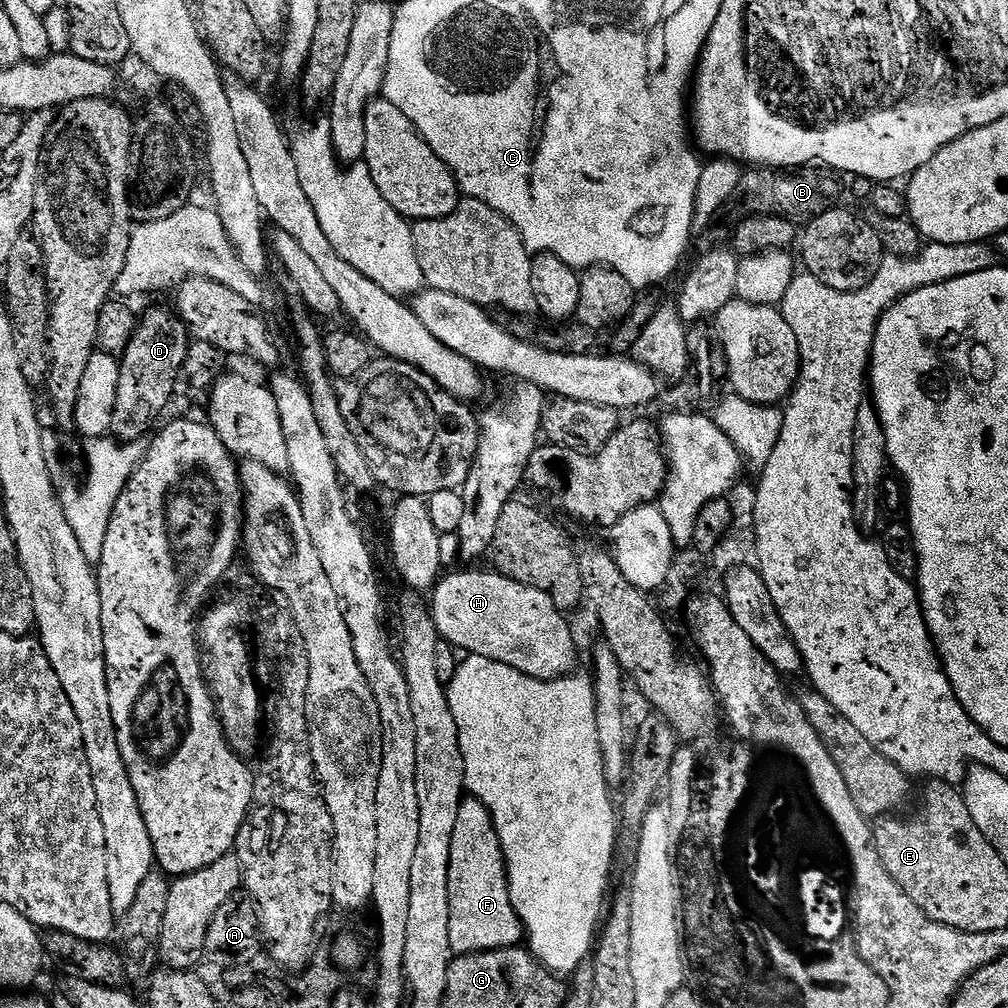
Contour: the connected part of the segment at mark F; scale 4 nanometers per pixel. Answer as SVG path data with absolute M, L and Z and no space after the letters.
M465 798L458 810L454 825L454 839L450 842L450 946L456 956L472 952L493 952L499 948L517 947L525 939L524 924L512 905L508 889L508 867L504 861L502 842L496 833L491 814L481 800Z

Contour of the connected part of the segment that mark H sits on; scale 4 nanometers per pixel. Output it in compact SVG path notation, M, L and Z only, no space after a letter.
M489 570L489 572L456 572L453 576L447 576L445 575L430 593L430 599L432 599L430 611L434 618L434 626L438 630L443 643L451 644L453 648L470 656L481 656L482 658L490 658L494 662L502 662L506 666L510 666L535 680L559 680L561 676L567 676L575 669L572 667L576 664L576 640L572 637L572 628L568 625L567 618L564 617L567 615L561 608L554 606L554 602L546 594L542 594L542 590L534 590L530 586L522 586L518 582L500 575L495 570Z

